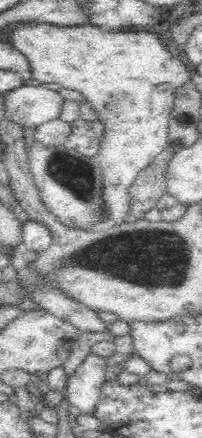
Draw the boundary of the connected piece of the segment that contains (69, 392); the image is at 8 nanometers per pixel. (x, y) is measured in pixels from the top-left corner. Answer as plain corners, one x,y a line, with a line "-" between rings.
89,353
69,377
64,396
70,405
79,408
80,415
98,416
97,406
101,400
103,384
108,381
106,378
108,363
105,358

